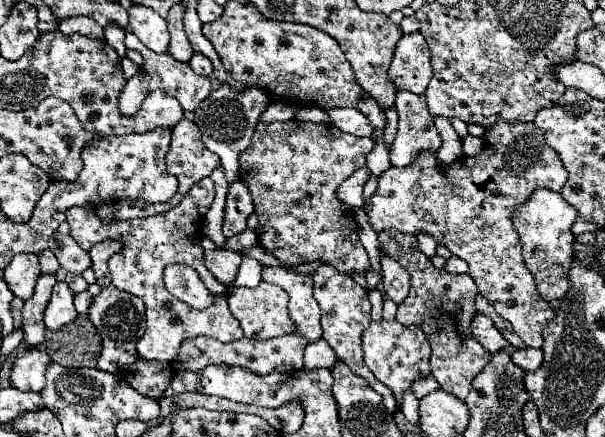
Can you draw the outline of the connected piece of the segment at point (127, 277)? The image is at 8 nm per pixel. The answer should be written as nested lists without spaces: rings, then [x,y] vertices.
[[[202,178],[198,184],[192,186],[192,190],[184,196],[184,200],[158,216],[150,218],[136,218],[136,220],[126,220],[126,222],[102,222],[92,208],[80,208],[74,206],[70,212],[66,212],[68,224],[70,224],[70,236],[72,238],[88,238],[88,230],[108,230],[106,238],[118,238],[122,244],[122,250],[110,258],[108,265],[112,272],[112,284],[120,290],[126,290],[138,298],[144,300],[146,304],[146,320],[148,320],[148,330],[146,334],[138,340],[138,356],[146,360],[162,360],[162,362],[172,362],[178,356],[180,344],[190,338],[206,336],[214,338],[220,342],[236,342],[244,338],[242,328],[238,320],[230,314],[226,296],[218,300],[218,304],[206,308],[206,310],[194,310],[188,304],[180,302],[178,298],[170,296],[162,282],[162,270],[164,266],[172,262],[188,264],[198,274],[202,276],[202,282],[212,290],[224,294],[224,284],[214,278],[214,274],[206,268],[204,264],[204,248],[202,248],[202,224],[204,216],[210,210],[210,204],[214,202],[214,182],[212,178]]]

